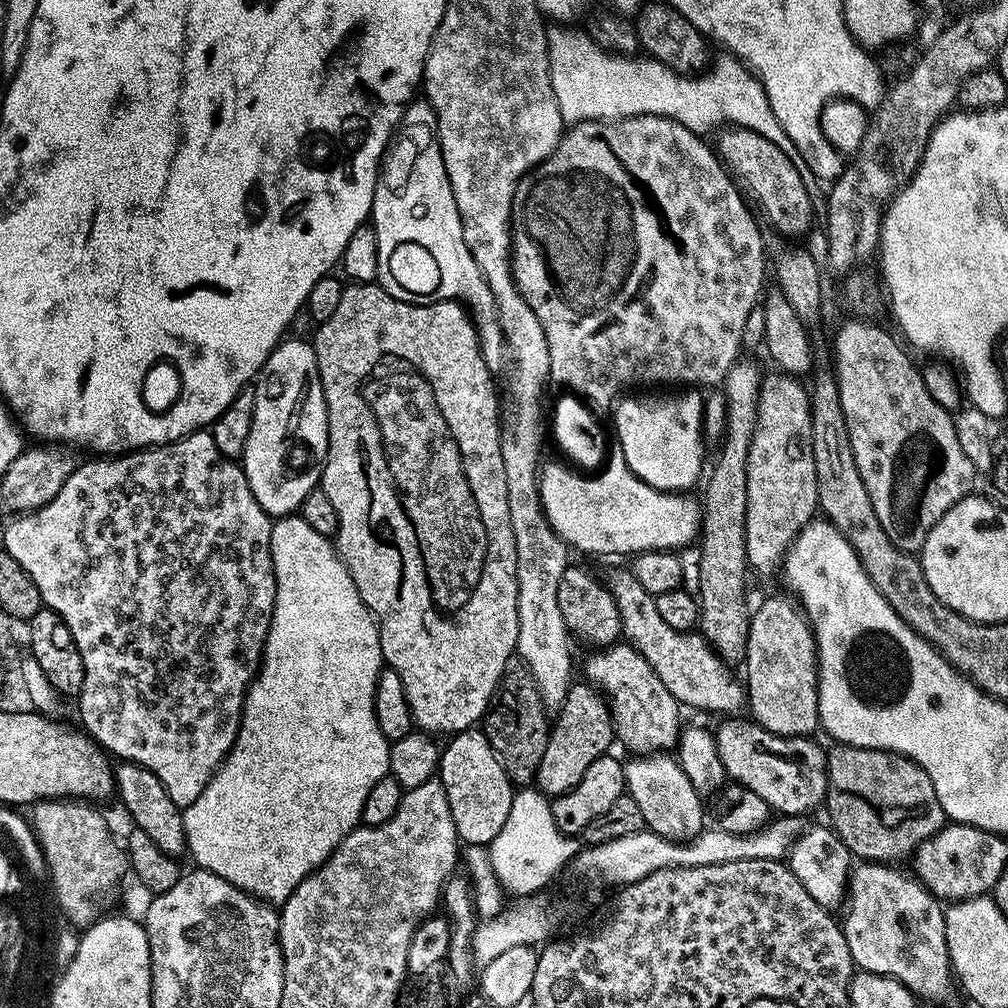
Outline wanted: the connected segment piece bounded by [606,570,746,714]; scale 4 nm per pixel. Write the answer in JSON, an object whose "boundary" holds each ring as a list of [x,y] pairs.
{"boundary":[[[631,570],[610,573],[606,577],[606,585],[621,614],[623,639],[646,658],[663,685],[681,705],[689,704],[704,712],[728,712],[724,714],[736,714],[740,707],[745,707],[746,688],[741,677],[736,677],[728,669],[731,667],[725,659],[699,631],[679,632],[666,626],[665,620],[658,615],[656,597],[642,590],[642,582],[634,578]]]}

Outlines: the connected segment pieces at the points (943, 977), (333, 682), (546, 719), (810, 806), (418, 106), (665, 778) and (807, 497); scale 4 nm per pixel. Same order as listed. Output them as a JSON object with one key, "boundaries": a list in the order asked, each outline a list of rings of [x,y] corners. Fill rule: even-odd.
{"boundaries":[[[[860,862],[852,869],[842,927],[853,965],[861,972],[892,977],[921,1001],[948,1000],[954,975],[947,950],[945,909],[919,880],[896,868],[884,862]]],[[[293,514],[277,519],[272,526],[272,565],[276,575],[276,597],[272,621],[268,627],[268,637],[264,643],[264,659],[260,661],[260,670],[252,679],[248,693],[244,695],[244,713],[240,715],[240,729],[236,735],[236,744],[228,751],[228,757],[216,769],[210,778],[206,790],[189,808],[183,809],[184,829],[188,839],[188,852],[197,860],[205,872],[221,876],[234,887],[241,888],[251,896],[259,898],[273,906],[283,905],[290,893],[311,872],[316,871],[339,844],[361,823],[362,806],[366,794],[374,790],[374,782],[389,775],[390,741],[380,727],[380,717],[376,715],[376,687],[380,674],[385,667],[384,655],[380,649],[380,629],[376,627],[376,618],[362,602],[354,586],[348,567],[342,563],[329,537],[318,534],[311,526]]],[[[509,671],[496,688],[491,707],[482,721],[484,737],[490,742],[506,770],[508,779],[516,786],[528,786],[535,781],[536,771],[542,762],[550,731],[550,716],[543,704],[535,679],[527,671]],[[548,715],[548,716],[547,716]]],[[[728,718],[724,725],[720,729],[715,729],[714,735],[716,738],[716,749],[718,750],[718,758],[722,758],[722,766],[724,767],[727,779],[729,781],[746,786],[750,790],[754,790],[754,794],[758,794],[758,798],[762,798],[762,802],[766,802],[769,809],[773,813],[779,814],[780,816],[804,816],[812,812],[820,803],[824,800],[824,795],[829,795],[830,787],[828,784],[828,754],[827,751],[822,747],[819,748],[815,744],[815,739],[805,738],[803,736],[779,736],[774,734],[770,730],[766,730],[762,725],[753,722],[751,719],[745,718],[745,720],[736,720],[740,718]]],[[[420,98],[409,104],[402,124],[403,127],[395,133],[384,153],[376,181],[376,193],[372,199],[370,223],[378,234],[376,280],[381,288],[402,302],[424,304],[424,296],[436,296],[436,288],[440,288],[440,296],[448,302],[448,292],[452,292],[452,284],[460,284],[460,280],[456,280],[456,268],[460,268],[460,272],[468,272],[464,264],[468,264],[470,250],[464,241],[458,206],[450,190],[440,143],[436,140],[436,115],[427,99]]],[[[668,754],[637,755],[624,764],[627,795],[638,802],[647,831],[657,832],[666,840],[687,842],[705,831],[704,804],[701,793],[680,769],[679,759]]],[[[776,370],[773,376],[765,375],[763,379],[760,381],[760,393],[757,398],[757,416],[756,416],[756,425],[753,428],[753,436],[752,441],[749,444],[749,456],[746,458],[746,502],[748,505],[746,506],[746,514],[745,514],[745,550],[748,551],[748,567],[754,573],[756,572],[772,572],[781,567],[782,561],[784,559],[784,553],[787,552],[788,548],[792,545],[793,540],[795,540],[798,533],[800,533],[806,525],[811,522],[818,512],[818,478],[815,476],[815,462],[814,462],[814,446],[812,445],[812,401],[810,399],[810,392],[807,387],[804,388],[799,384],[801,382],[795,375],[785,374],[783,371]]]]}

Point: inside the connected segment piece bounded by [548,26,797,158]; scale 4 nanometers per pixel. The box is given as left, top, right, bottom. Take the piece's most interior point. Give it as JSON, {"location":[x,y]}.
{"location":[590,83]}

